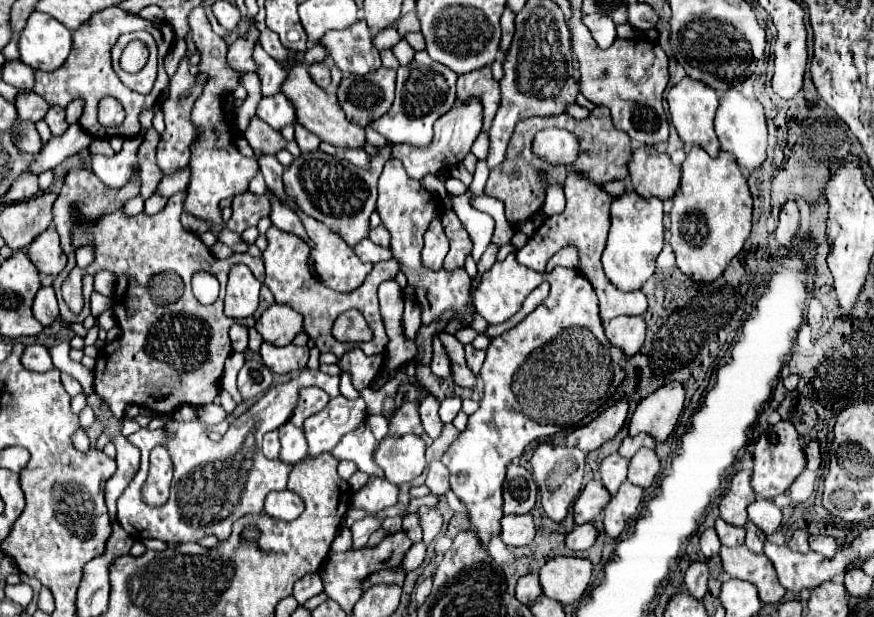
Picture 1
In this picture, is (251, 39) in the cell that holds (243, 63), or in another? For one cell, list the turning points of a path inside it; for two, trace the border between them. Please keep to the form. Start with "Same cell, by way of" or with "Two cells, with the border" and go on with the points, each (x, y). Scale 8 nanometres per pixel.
Same cell, by way of (242, 63)

